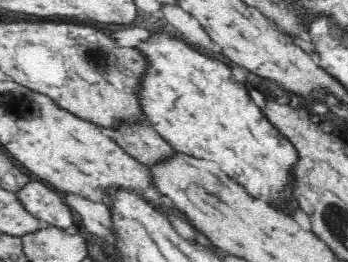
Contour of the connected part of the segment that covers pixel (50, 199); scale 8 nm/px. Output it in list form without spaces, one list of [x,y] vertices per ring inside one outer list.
[[[30,181],[17,193],[20,201],[43,224],[72,230],[74,217],[70,206],[54,191],[38,181]]]

